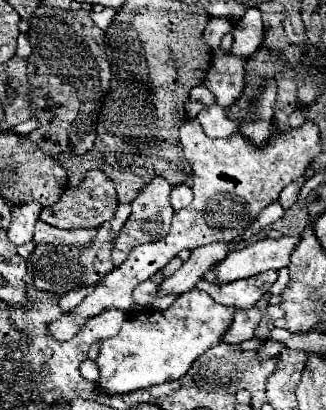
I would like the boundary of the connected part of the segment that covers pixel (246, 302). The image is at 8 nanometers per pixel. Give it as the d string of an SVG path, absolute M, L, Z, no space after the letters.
M268 270L230 284L208 284L200 280L196 288L208 292L218 304L224 304L234 310L250 310L270 290L270 286L276 282L276 276L278 274L274 270Z

